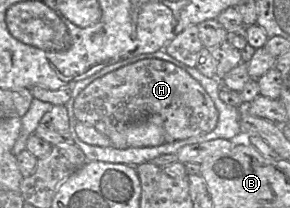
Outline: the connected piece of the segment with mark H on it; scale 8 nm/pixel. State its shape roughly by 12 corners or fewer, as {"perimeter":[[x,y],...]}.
{"perimeter":[[149,58],[91,82],[79,122],[115,148],[162,119],[165,143],[206,134],[218,110],[197,80]]}

